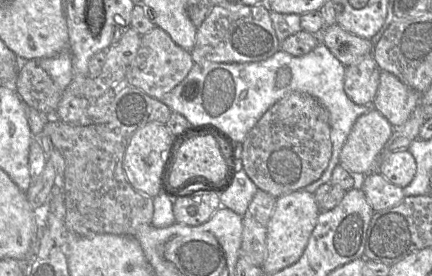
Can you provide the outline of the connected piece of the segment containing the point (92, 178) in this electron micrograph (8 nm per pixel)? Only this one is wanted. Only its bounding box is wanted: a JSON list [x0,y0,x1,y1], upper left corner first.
[43,86,172,237]

